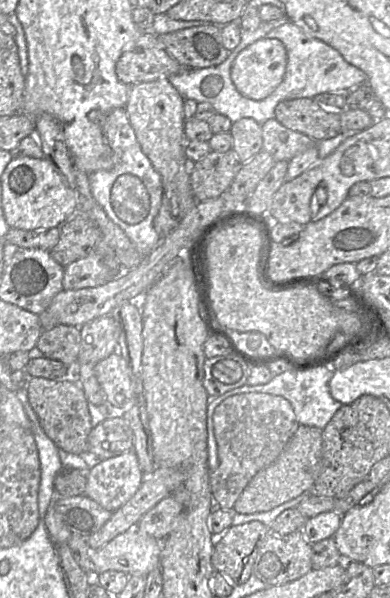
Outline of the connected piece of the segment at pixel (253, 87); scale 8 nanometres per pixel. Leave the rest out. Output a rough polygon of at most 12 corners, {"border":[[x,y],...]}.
{"border":[[276,38],[243,49],[231,66],[237,91],[253,100],[282,82],[287,52]]}

